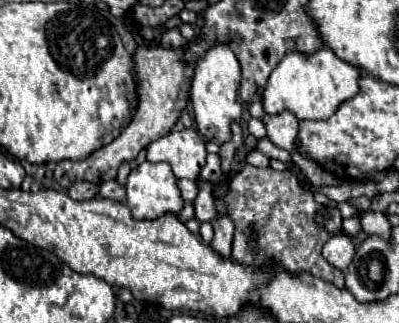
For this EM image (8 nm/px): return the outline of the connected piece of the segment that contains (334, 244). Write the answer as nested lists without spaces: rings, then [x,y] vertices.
[[[336,234],[332,236],[322,250],[322,256],[326,258],[326,262],[338,270],[346,270],[350,260],[354,258],[354,244],[350,242],[350,238],[346,234]]]

